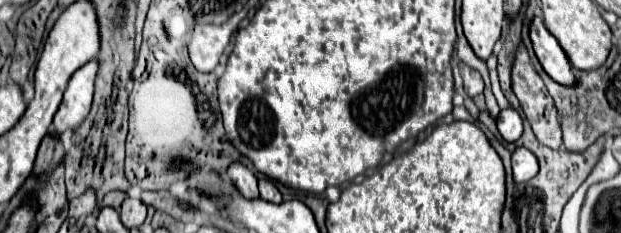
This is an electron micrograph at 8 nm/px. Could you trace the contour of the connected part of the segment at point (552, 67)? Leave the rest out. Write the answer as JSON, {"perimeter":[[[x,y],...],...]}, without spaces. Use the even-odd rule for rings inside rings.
{"perimeter":[[[533,18],[529,26],[529,38],[533,42],[535,56],[539,58],[543,70],[559,84],[575,84],[575,74],[571,72],[571,64],[561,50],[559,42],[547,32],[541,18]]]}

